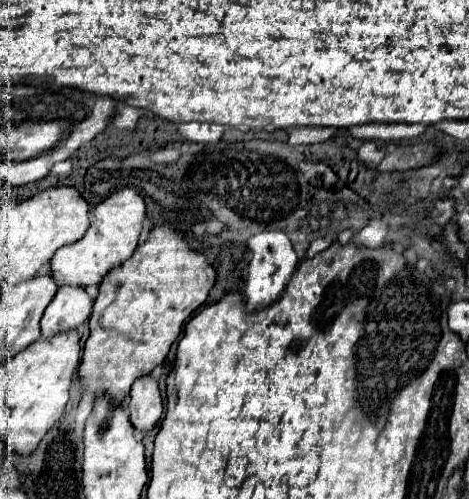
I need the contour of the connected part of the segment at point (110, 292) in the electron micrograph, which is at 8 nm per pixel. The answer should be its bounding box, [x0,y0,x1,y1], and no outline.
[78,225,216,435]

